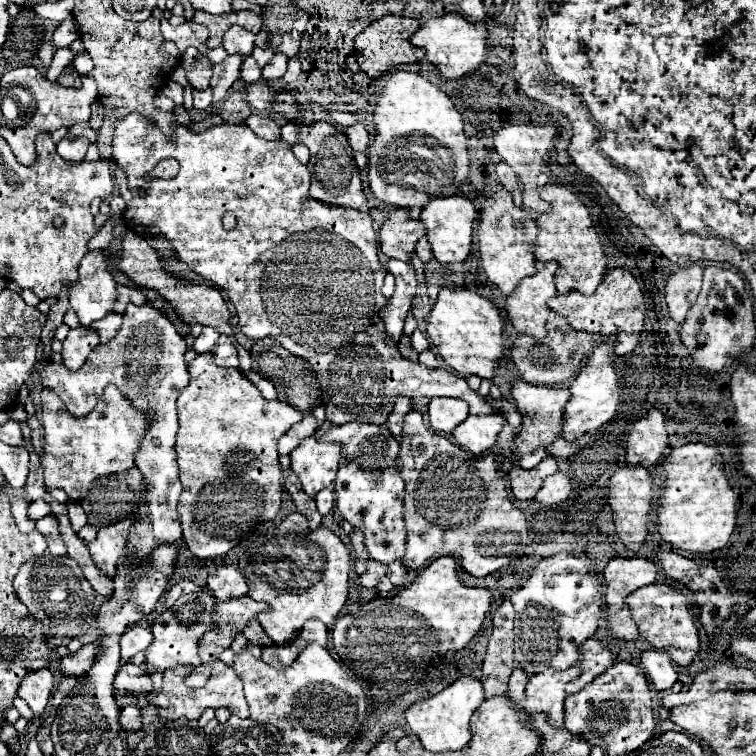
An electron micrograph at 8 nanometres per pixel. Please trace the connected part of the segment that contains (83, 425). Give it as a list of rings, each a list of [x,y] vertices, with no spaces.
[[[110,384],[104,390],[102,400],[98,402],[98,406],[84,418],[72,418],[70,413],[65,408],[63,402],[58,398],[58,395],[52,390],[42,390],[40,394],[41,405],[44,416],[44,426],[41,425],[41,435],[44,438],[42,458],[42,468],[44,468],[44,482],[48,488],[60,488],[68,494],[68,498],[72,502],[80,502],[88,490],[90,484],[106,474],[112,472],[120,472],[120,470],[128,470],[134,466],[134,452],[140,446],[140,440],[146,432],[146,426],[150,426],[150,418],[146,412],[136,412],[132,408],[132,404],[120,394],[120,390]]]

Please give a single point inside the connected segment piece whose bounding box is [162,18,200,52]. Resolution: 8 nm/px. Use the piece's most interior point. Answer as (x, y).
(184, 36)

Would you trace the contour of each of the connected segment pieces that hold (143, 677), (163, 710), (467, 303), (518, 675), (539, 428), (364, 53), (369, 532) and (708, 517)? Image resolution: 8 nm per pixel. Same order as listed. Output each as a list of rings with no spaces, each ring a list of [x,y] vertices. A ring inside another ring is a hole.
[[[124,664],[120,668],[120,672],[116,674],[116,678],[121,674],[121,685],[118,685],[119,690],[126,690],[131,694],[149,694],[153,692],[151,676],[145,673],[142,666],[134,664]]]
[[[222,660],[214,662],[212,668],[212,676],[206,682],[206,686],[202,688],[189,688],[185,684],[185,678],[181,675],[173,675],[172,669],[163,672],[162,690],[150,700],[152,706],[158,708],[158,716],[166,718],[166,720],[176,720],[180,716],[186,716],[190,720],[198,720],[202,716],[202,710],[206,708],[228,708],[232,714],[236,714],[240,718],[249,717],[249,706],[242,692],[242,680],[238,678],[238,674],[234,672],[234,668],[222,664]]]
[[[442,288],[438,292],[438,300],[432,306],[426,320],[426,334],[430,342],[438,348],[440,358],[458,374],[468,376],[476,374],[480,378],[492,378],[498,360],[504,350],[502,336],[502,318],[500,310],[486,298],[466,292],[466,290],[448,290]],[[474,340],[474,342],[472,342]]]
[[[516,668],[510,676],[510,684],[508,684],[508,690],[506,690],[506,696],[510,696],[510,700],[514,704],[518,704],[522,698],[524,698],[524,688],[526,688],[526,682],[528,682],[528,674],[520,668]]]
[[[514,380],[510,394],[518,412],[522,414],[522,428],[514,434],[514,440],[518,440],[518,444],[534,444],[534,448],[548,448],[562,434],[562,406],[570,398],[568,390],[532,386],[524,380]]]
[[[392,14],[370,22],[368,28],[364,28],[354,40],[356,62],[358,62],[360,70],[364,74],[368,74],[370,78],[380,78],[382,74],[386,74],[386,72],[390,72],[390,70],[394,70],[398,66],[422,60],[422,48],[414,48],[410,44],[410,36],[412,36],[412,32],[416,32],[416,28],[420,28],[418,20],[392,16]]]
[[[342,424],[332,426],[324,432],[320,440],[338,442],[342,446],[342,464],[338,470],[338,476],[334,480],[334,492],[336,492],[336,506],[344,520],[348,520],[354,528],[364,532],[364,544],[370,552],[370,558],[390,564],[394,560],[400,560],[406,550],[406,528],[402,520],[402,504],[404,504],[404,482],[400,480],[400,472],[394,468],[400,444],[398,440],[388,432],[386,424]]]
[[[686,444],[664,460],[666,486],[656,500],[658,532],[664,542],[692,554],[708,554],[722,548],[734,530],[736,498],[722,468],[722,456],[714,446]]]

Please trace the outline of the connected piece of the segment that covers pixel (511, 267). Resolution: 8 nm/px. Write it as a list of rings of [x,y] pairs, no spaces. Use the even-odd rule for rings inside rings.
[[[496,192],[488,198],[484,208],[480,210],[480,224],[476,234],[482,268],[488,280],[494,282],[504,296],[512,294],[524,276],[532,276],[536,272],[534,240],[538,234],[538,226],[526,210],[516,206],[512,206],[512,210],[506,210],[506,192]]]

